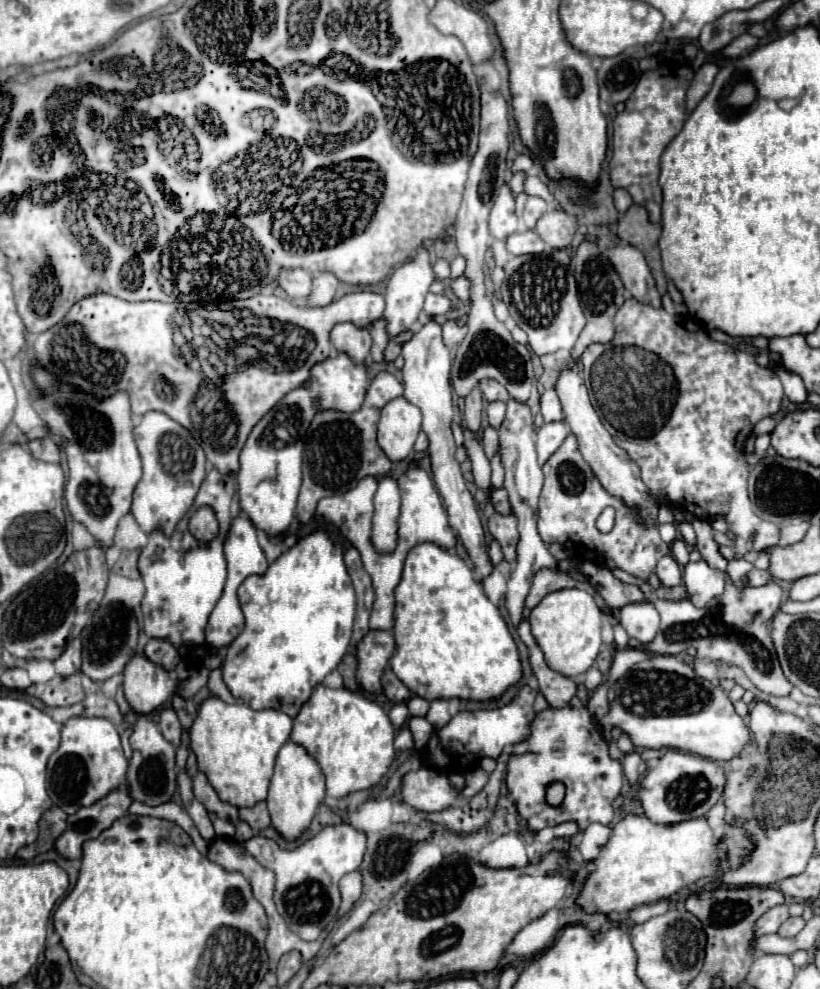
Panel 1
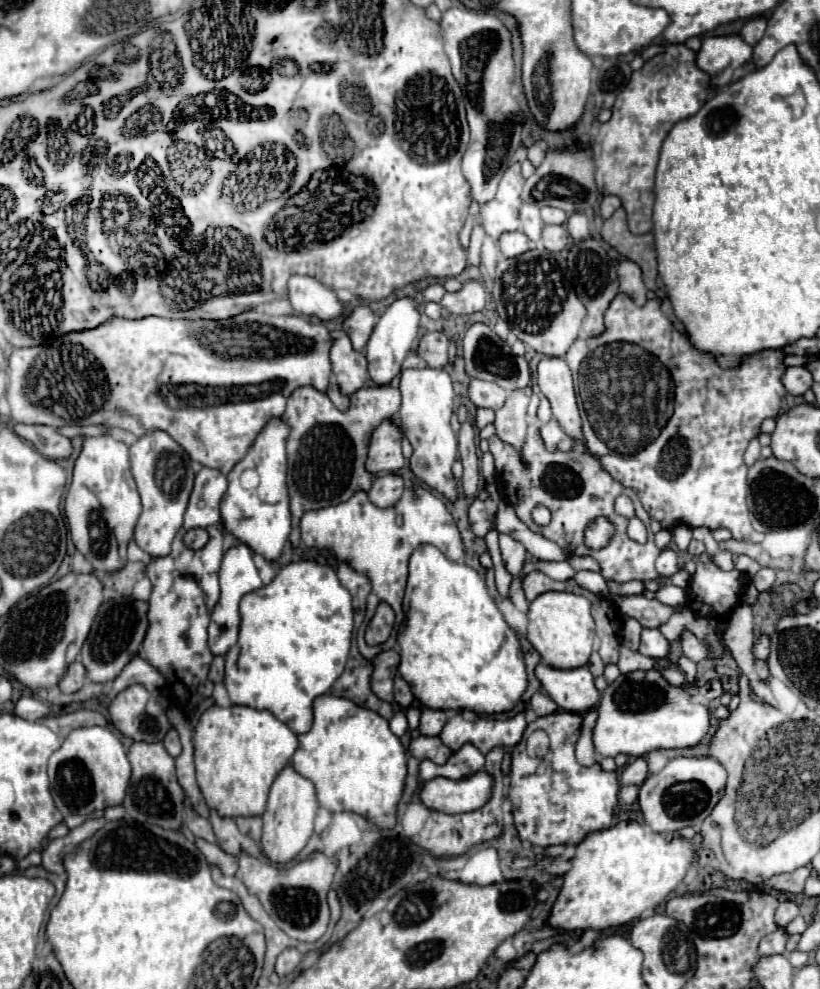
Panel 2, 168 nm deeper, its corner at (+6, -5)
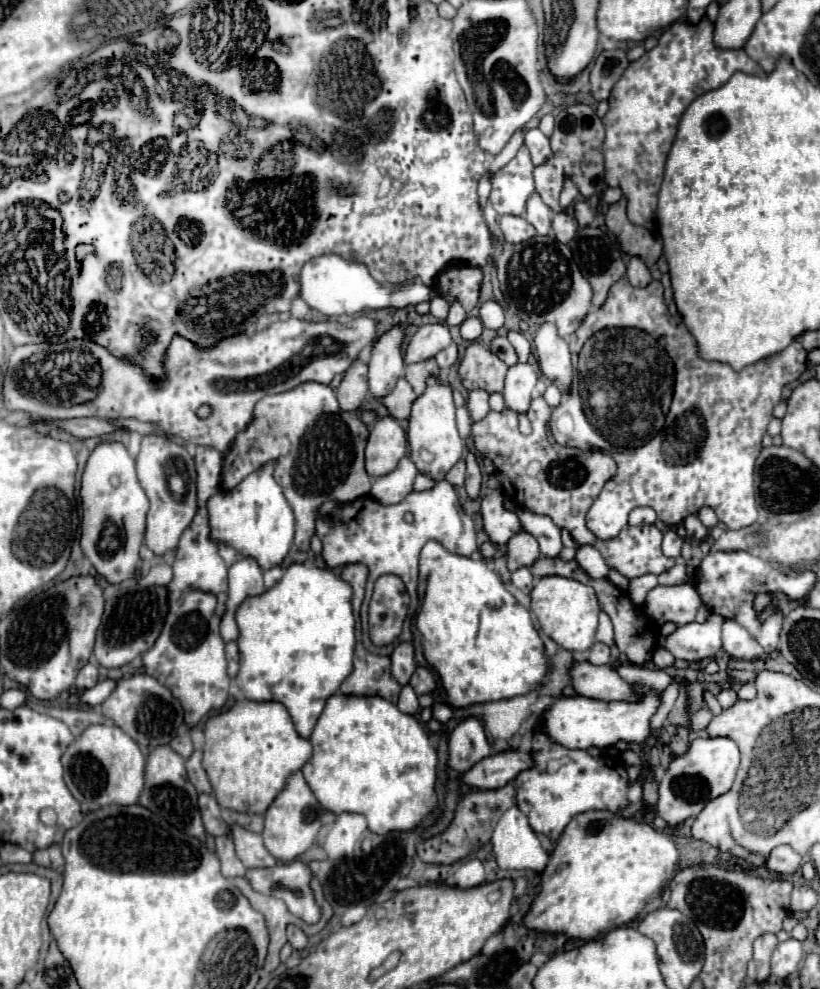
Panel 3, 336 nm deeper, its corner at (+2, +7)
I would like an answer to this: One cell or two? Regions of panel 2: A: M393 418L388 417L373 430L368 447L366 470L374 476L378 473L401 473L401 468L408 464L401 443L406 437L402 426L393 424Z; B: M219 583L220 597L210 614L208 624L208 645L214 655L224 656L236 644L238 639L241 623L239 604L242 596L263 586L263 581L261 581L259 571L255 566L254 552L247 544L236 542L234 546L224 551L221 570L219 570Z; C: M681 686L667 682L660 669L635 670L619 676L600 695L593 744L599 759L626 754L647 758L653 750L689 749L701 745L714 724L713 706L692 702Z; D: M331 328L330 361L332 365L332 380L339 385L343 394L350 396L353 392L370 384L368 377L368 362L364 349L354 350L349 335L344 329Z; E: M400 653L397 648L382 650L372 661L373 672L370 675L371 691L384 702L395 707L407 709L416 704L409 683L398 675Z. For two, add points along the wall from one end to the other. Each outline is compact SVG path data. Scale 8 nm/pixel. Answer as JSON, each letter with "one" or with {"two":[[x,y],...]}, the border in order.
{"A":"one","B":"one","C":"one","D":"one","E":{"two":[[397,674],[393,679],[394,703]]}}

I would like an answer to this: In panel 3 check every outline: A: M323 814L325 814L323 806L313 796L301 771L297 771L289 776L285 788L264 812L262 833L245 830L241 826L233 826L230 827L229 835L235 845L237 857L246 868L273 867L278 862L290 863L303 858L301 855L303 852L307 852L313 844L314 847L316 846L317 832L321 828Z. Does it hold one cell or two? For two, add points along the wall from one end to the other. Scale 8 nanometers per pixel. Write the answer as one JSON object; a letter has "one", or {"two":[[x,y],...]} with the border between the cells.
{"A":{"two":[[262,833],[264,847],[279,861]]}}

